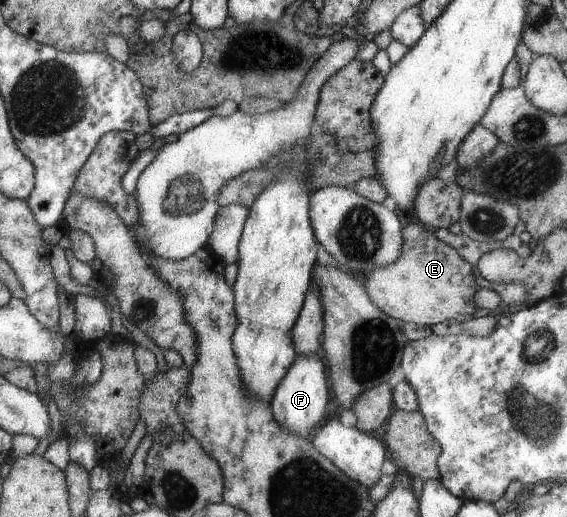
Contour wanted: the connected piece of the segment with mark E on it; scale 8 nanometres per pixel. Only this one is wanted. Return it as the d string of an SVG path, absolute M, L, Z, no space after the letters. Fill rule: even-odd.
M420 222L404 225L403 250L394 263L373 269L364 275L370 300L387 316L402 323L414 322L419 326L429 327L451 319L462 323L473 319L473 312L477 309L474 294L479 286L474 267Z

